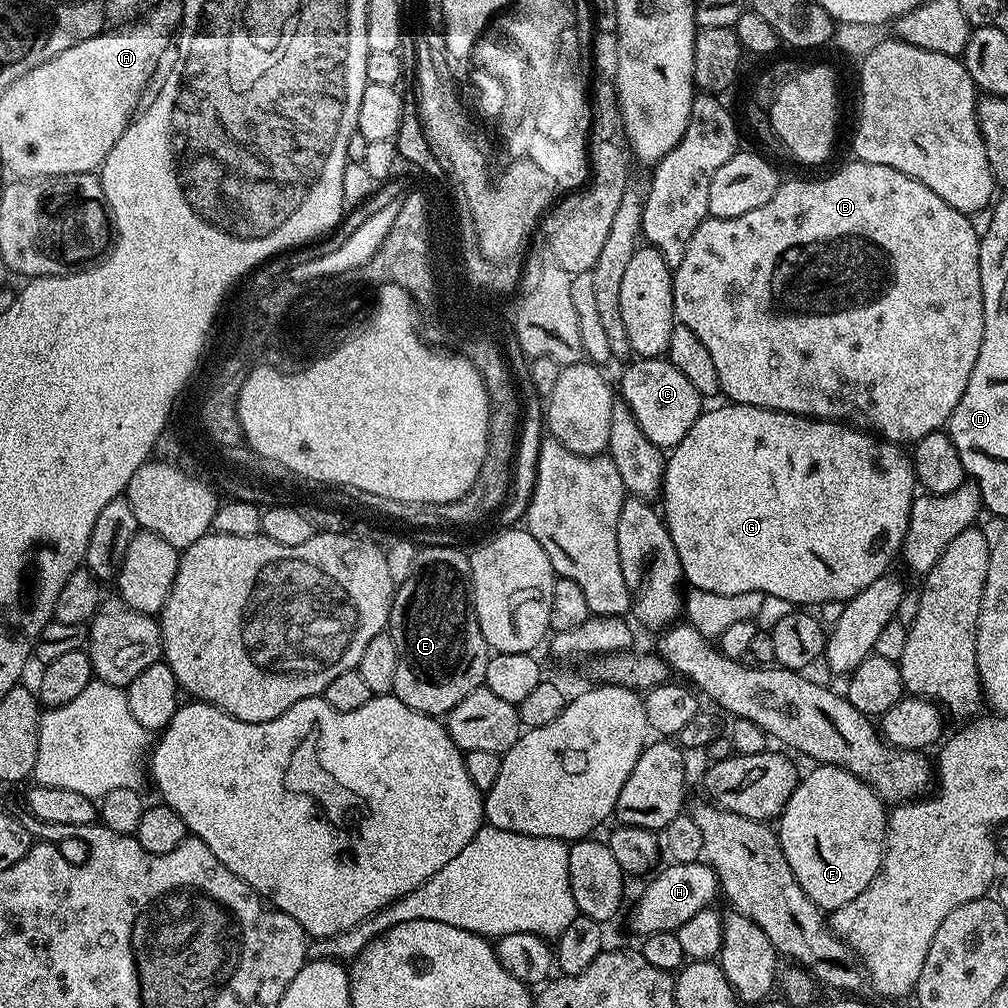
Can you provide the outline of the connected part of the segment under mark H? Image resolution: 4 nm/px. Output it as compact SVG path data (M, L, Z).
M695 860L689 864L669 863L669 868L661 867L656 877L640 892L640 901L632 912L632 928L640 938L659 932L675 932L689 918L694 918L698 910L709 907L718 896L719 880L715 870Z

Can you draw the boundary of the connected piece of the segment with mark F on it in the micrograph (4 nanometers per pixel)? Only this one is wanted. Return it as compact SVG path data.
M833 764L812 766L805 776L803 773L794 794L790 794L778 823L780 845L786 854L786 862L790 862L790 870L794 870L794 878L798 878L802 890L820 909L835 910L846 906L846 902L854 902L854 898L858 898L870 882L874 882L884 857L888 812L880 795L854 774Z

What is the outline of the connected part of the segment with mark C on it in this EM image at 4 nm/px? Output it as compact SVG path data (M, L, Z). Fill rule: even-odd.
M636 358L632 362L633 364L620 376L620 388L618 384L619 395L620 392L624 395L621 396L622 403L634 414L638 426L642 426L642 434L646 434L646 438L650 438L654 446L662 450L671 450L678 442L682 442L682 438L686 438L686 434L690 434L690 426L694 426L694 422L700 417L700 392L694 390L694 386L690 386L690 381L682 375L682 370L678 370L666 358Z

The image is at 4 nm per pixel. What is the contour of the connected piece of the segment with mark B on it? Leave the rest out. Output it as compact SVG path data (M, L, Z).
M853 159L852 164L837 170L833 176L828 176L825 180L788 180L785 179L777 188L774 198L758 210L750 210L750 214L742 214L738 218L718 218L713 216L702 222L698 230L694 230L694 238L686 246L686 254L682 262L672 273L672 293L674 294L674 314L679 324L690 326L694 334L698 334L698 339L702 341L702 346L706 346L706 351L710 353L710 358L714 362L714 367L718 370L718 382L720 391L733 404L749 404L755 408L765 408L775 412L789 412L795 416L811 416L818 420L835 420L843 422L849 426L855 426L861 430L867 430L883 439L890 440L894 444L901 446L915 445L917 440L926 438L926 434L941 431L947 425L950 414L954 414L954 406L958 406L958 398L966 390L966 382L970 382L970 370L974 370L974 362L978 362L978 350L982 346L982 330L984 329L984 303L982 302L982 282L980 281L980 236L974 232L974 226L965 213L954 210L930 186L922 186L914 178L894 170L890 166L878 166L865 160Z

